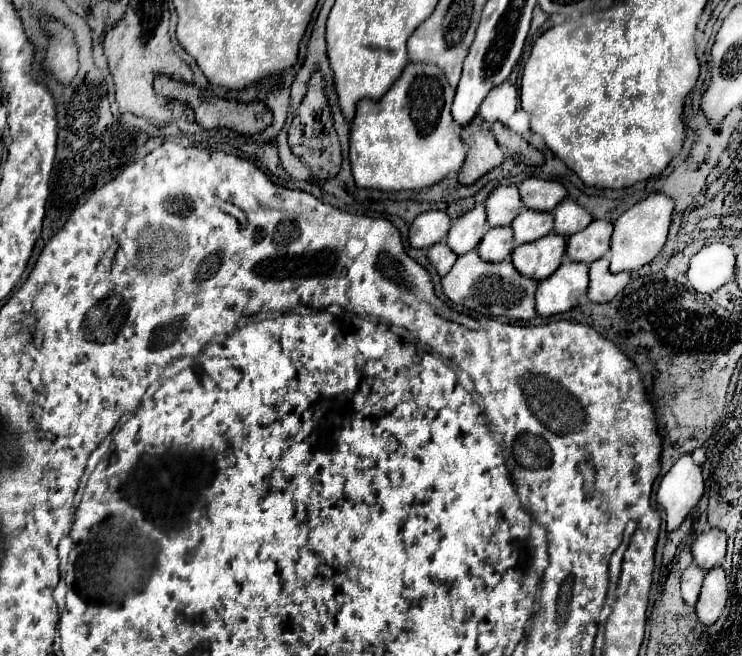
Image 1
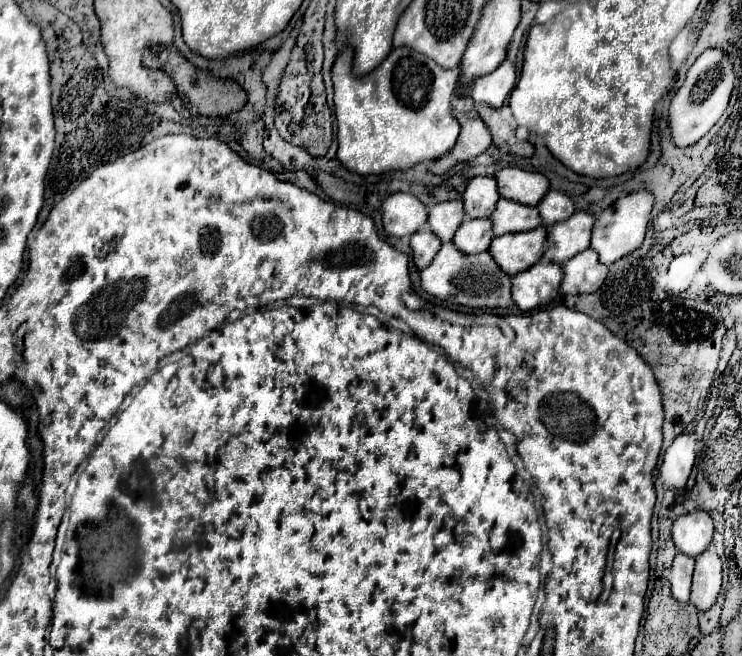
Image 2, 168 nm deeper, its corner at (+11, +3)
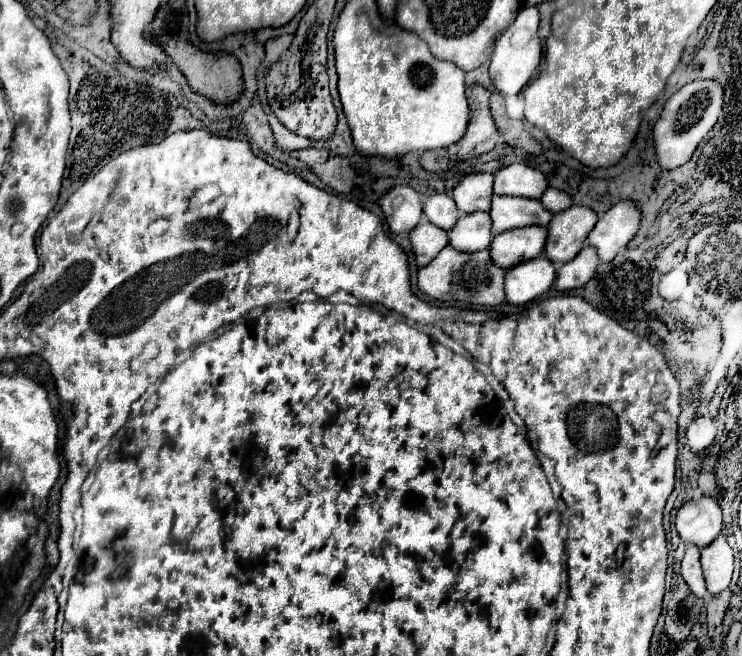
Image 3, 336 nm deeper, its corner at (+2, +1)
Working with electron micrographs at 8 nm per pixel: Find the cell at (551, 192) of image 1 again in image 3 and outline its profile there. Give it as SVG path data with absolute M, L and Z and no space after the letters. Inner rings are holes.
M510 164L494 174L494 194L526 196L538 200L542 192L546 192L546 188L546 176L526 164Z

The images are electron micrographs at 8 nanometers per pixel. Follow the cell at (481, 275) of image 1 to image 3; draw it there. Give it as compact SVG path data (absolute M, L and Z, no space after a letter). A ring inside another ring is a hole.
M446 246L428 266L420 268L418 286L422 292L426 292L436 300L460 300L476 306L498 306L506 302L504 276L506 276L506 270L498 268L490 260L488 250L466 254Z

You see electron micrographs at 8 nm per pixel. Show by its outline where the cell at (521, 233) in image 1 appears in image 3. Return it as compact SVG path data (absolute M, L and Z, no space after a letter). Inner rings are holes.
M494 196L490 216L494 234L532 224L548 226L552 220L552 214L546 212L546 208L542 208L540 200L514 196Z

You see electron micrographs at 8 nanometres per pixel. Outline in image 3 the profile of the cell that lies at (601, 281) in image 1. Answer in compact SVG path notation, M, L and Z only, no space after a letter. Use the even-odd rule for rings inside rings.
M584 246L582 252L574 260L570 260L562 268L558 268L554 288L560 292L582 288L594 276L594 272L598 270L598 264L600 264L598 252L594 252L594 248L590 248L590 246Z

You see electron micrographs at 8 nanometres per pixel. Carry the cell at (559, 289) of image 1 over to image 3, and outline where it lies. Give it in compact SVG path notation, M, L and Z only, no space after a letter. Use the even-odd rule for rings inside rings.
M544 254L538 256L538 260L528 260L524 264L518 264L506 272L506 302L516 306L530 304L536 298L550 292L554 288L554 280L556 280L556 266L550 260L546 260Z

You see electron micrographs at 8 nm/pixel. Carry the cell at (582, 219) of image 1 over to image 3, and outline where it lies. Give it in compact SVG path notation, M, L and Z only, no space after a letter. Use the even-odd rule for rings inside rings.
M548 188L546 194L540 198L540 202L544 204L546 210L550 210L552 214L558 214L558 212L564 212L566 208L572 208L574 206L574 200L562 192L562 190L556 190L556 188Z

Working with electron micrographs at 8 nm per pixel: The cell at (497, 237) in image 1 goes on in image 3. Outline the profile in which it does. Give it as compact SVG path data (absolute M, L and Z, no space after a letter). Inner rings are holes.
M472 212L462 216L456 226L448 232L450 246L458 248L460 252L478 252L482 248L488 248L494 232L490 224L488 212Z

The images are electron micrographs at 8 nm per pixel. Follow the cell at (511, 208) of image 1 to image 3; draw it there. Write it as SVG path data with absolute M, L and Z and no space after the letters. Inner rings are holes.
M468 174L454 188L454 202L462 214L470 212L490 212L492 200L492 174Z

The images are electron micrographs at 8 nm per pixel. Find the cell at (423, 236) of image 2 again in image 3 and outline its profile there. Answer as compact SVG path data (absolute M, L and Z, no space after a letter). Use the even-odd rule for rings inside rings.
M420 222L410 232L410 242L414 248L416 264L422 268L422 264L430 264L430 260L434 260L434 256L438 256L438 252L448 244L448 234L430 222Z

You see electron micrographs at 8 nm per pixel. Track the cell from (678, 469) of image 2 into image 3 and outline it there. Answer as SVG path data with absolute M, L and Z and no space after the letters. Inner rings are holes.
M708 416L696 418L696 420L688 426L688 430L686 430L686 442L688 442L688 446L690 446L692 452L702 452L702 450L706 450L706 448L712 444L714 436L716 436L716 424L714 424L714 420L708 418Z

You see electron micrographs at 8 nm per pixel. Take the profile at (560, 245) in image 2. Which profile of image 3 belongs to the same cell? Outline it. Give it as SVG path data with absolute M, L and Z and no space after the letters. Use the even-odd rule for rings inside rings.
M572 206L556 214L548 224L548 240L544 250L546 258L550 258L556 266L562 266L578 256L596 222L596 212L584 206Z

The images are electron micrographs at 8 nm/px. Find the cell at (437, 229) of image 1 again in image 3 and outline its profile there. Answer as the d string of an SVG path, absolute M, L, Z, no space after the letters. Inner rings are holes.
M394 186L380 198L380 208L388 228L394 234L404 234L416 228L422 220L422 200L412 186Z

